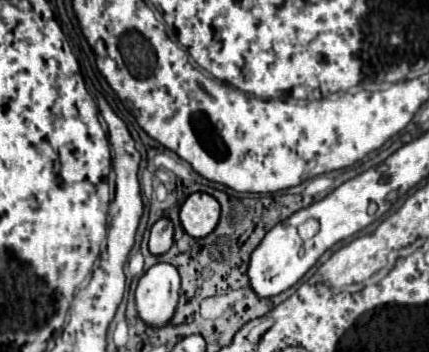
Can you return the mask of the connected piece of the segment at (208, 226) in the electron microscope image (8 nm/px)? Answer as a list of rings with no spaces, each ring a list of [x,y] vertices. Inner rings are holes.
[[[192,193],[180,207],[180,223],[194,239],[206,237],[218,225],[218,217],[220,205],[208,193]]]

